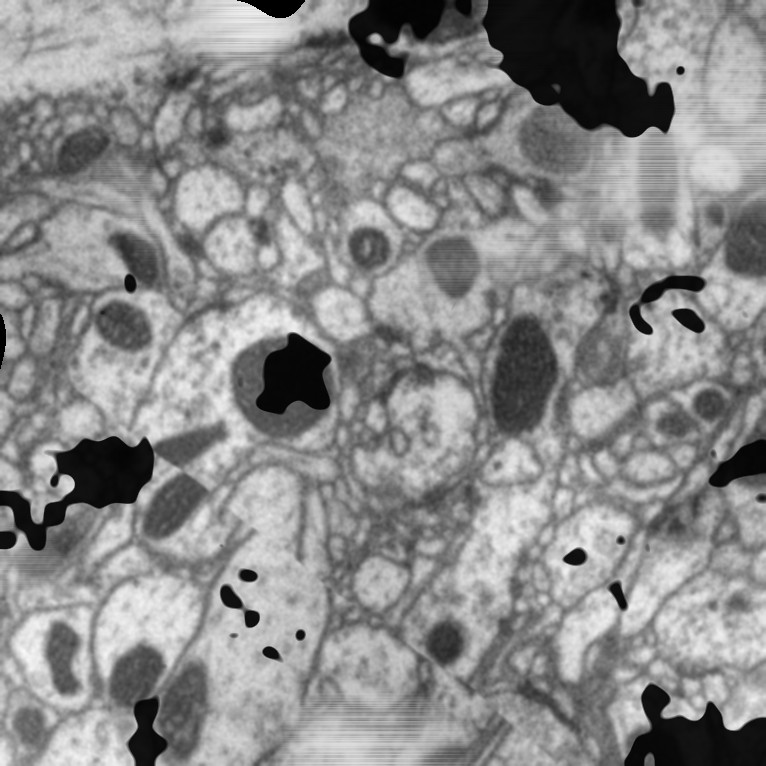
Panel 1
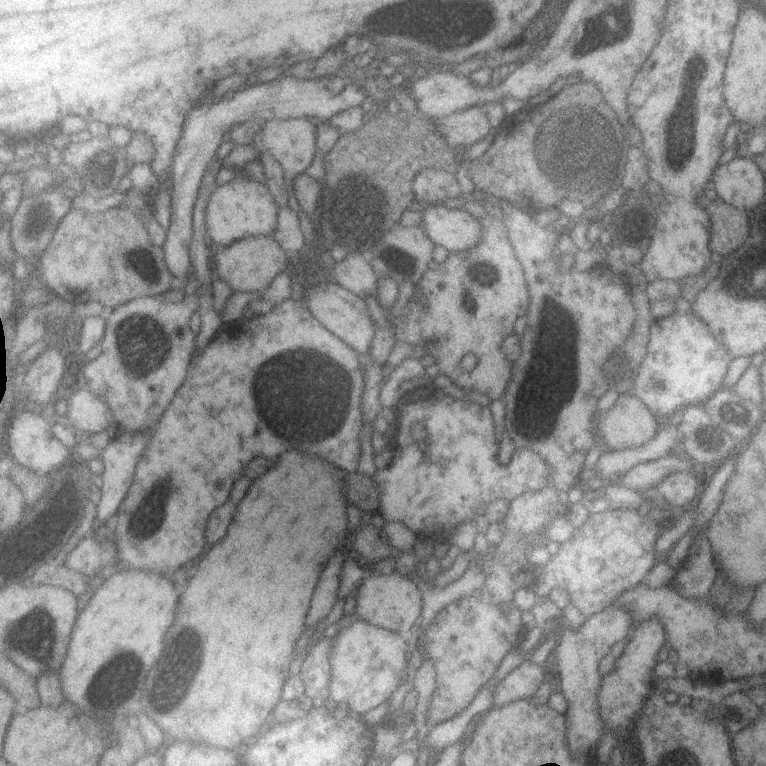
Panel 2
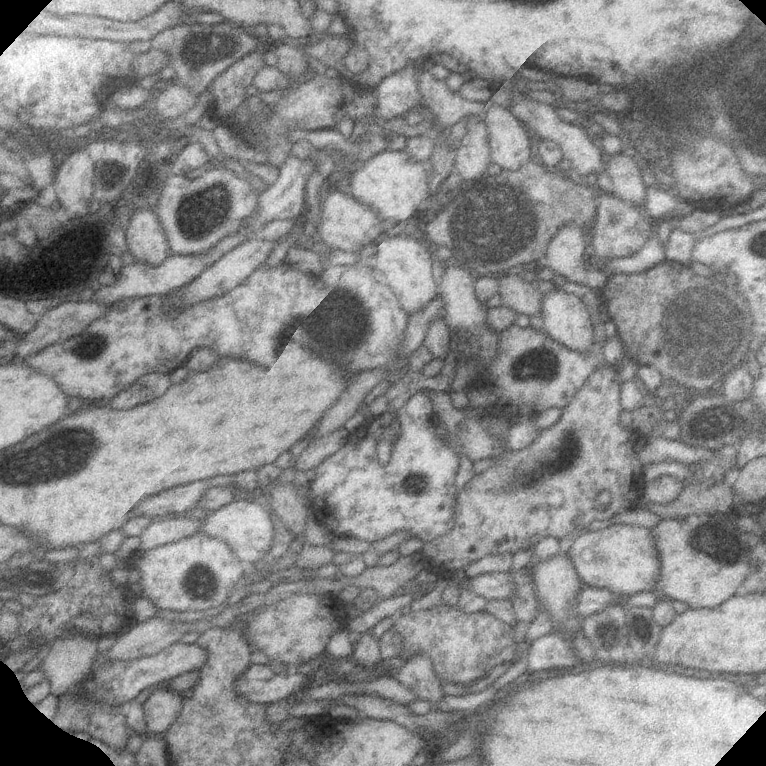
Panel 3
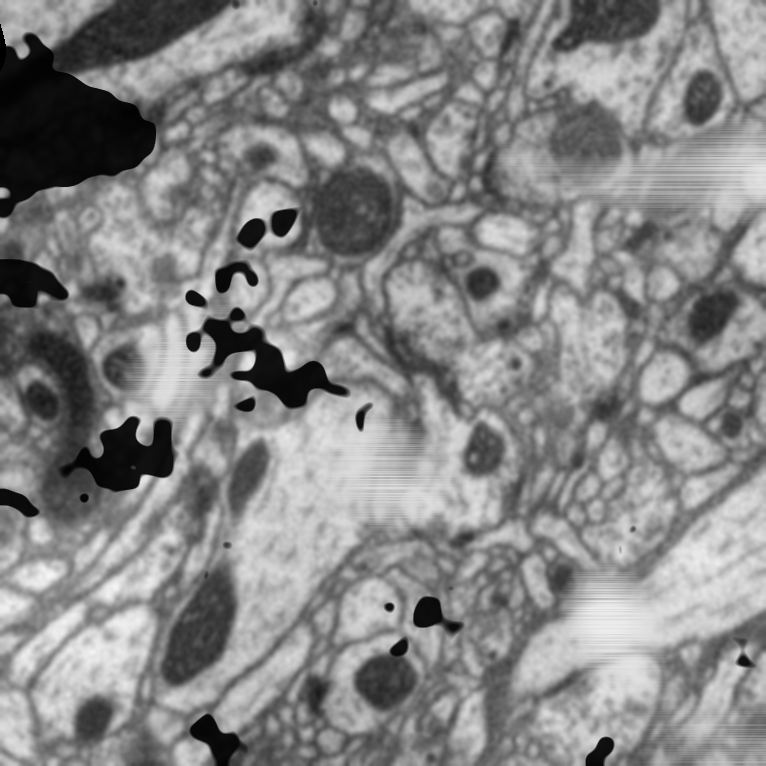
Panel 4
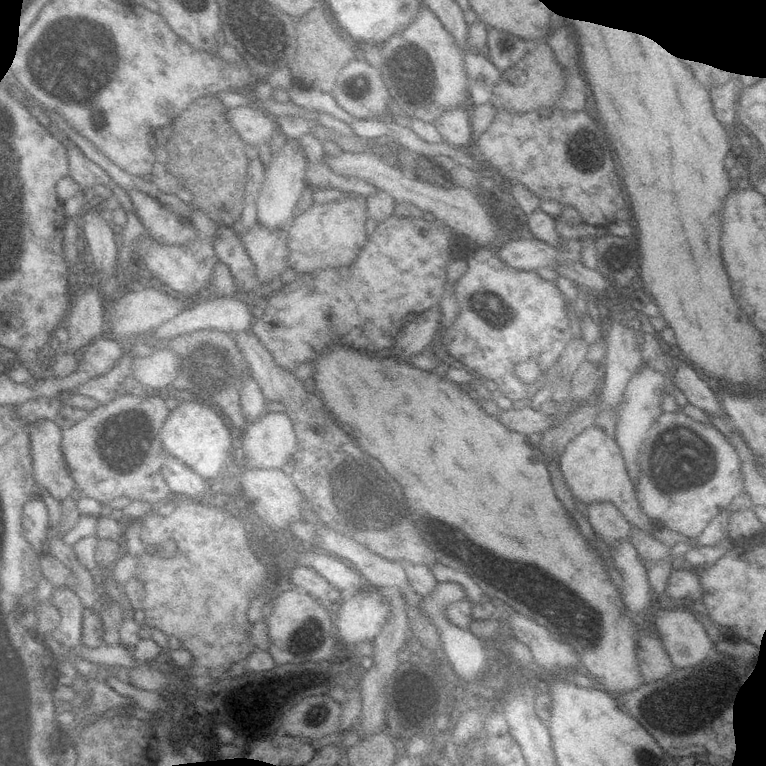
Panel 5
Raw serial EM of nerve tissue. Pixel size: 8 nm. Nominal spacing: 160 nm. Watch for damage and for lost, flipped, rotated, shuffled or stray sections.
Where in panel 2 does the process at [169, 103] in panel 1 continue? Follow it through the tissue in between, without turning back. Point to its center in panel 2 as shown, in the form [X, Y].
[287, 98]

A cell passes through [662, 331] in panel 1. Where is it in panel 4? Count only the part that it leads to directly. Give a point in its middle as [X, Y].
[658, 384]

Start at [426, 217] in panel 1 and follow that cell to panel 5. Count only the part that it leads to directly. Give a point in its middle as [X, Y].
[285, 182]

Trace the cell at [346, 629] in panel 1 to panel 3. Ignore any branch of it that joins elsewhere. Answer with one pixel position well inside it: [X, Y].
[200, 572]

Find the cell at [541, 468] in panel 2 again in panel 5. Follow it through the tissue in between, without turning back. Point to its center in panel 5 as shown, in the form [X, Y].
[506, 315]

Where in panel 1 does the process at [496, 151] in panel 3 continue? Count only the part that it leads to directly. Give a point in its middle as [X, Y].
[265, 115]

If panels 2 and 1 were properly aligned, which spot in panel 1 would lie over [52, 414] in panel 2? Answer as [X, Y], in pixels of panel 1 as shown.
[67, 427]

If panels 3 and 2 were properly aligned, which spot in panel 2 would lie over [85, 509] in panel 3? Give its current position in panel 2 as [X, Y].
[250, 659]

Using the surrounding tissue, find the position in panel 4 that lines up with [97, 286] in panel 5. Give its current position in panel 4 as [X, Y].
[403, 82]

